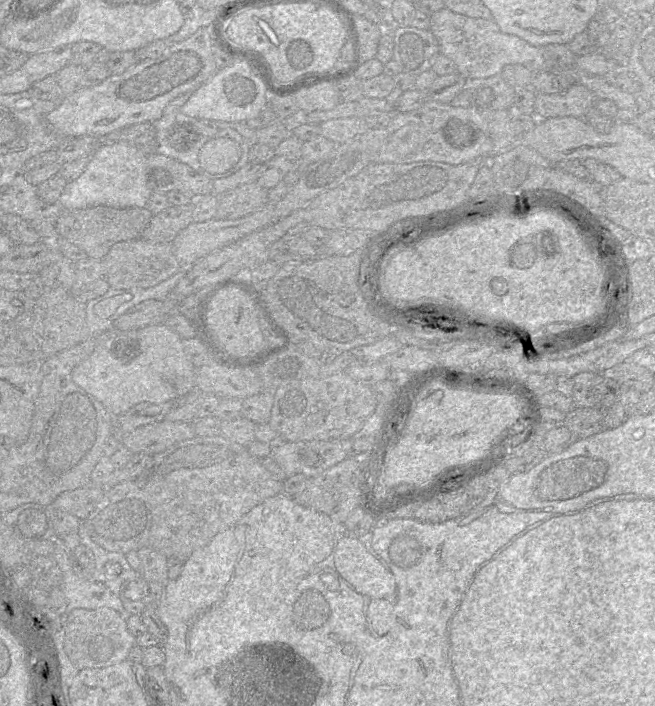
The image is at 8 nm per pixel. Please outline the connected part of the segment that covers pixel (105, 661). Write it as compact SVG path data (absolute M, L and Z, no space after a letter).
M108 607L95 610L74 609L67 617L65 631L65 651L72 664L79 670L104 668L126 659L136 645L136 637L127 628L124 617Z

